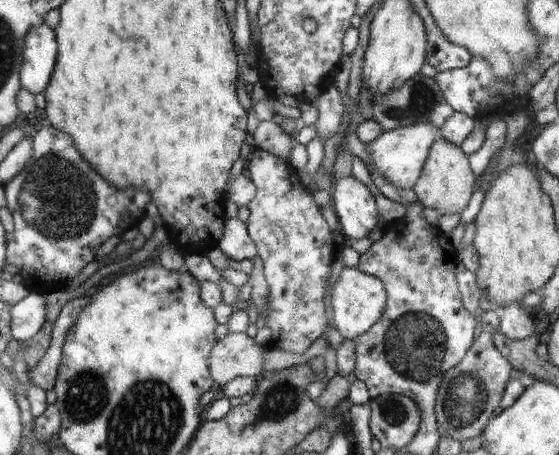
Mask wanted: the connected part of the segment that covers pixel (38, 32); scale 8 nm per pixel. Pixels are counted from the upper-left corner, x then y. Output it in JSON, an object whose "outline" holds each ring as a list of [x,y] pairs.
{"outline":[[[46,24],[34,27],[26,39],[26,57],[21,75],[23,89],[44,94],[56,73],[58,59],[56,31]]]}

